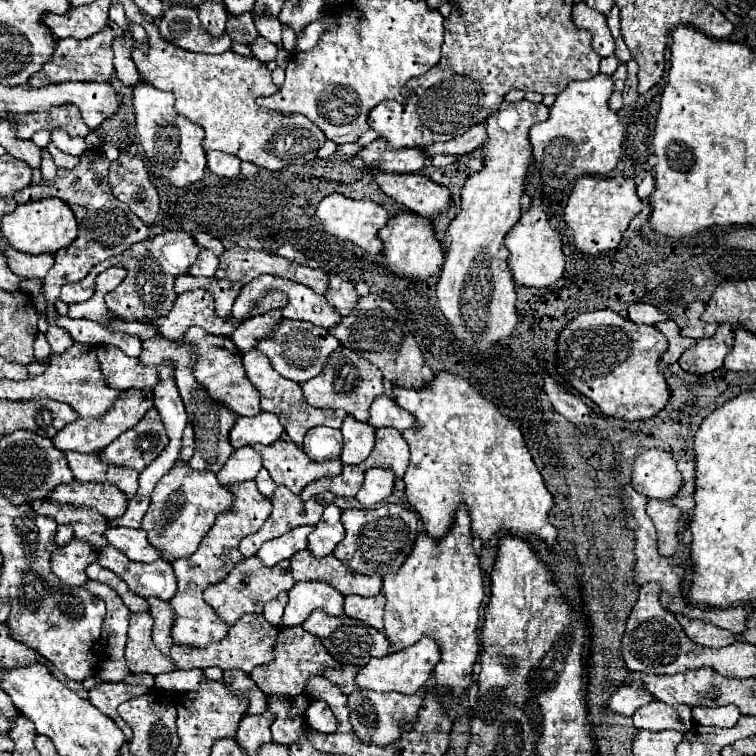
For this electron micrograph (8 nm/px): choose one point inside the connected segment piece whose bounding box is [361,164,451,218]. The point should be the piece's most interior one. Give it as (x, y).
(416, 192)

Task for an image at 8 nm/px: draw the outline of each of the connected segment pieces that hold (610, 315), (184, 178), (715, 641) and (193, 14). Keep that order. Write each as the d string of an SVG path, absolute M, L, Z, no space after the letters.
M595 310L579 314L559 336L557 372L581 394L591 398L605 416L623 420L645 420L655 416L669 402L669 386L659 370L659 358L667 350L667 338L655 326L639 326L613 310Z
M139 82L133 88L133 108L135 108L135 128L141 138L141 146L145 148L145 156L151 166L151 176L153 176L153 166L161 166L161 178L165 182L183 188L187 184L193 184L203 178L207 170L207 160L205 160L205 150L203 150L203 128L189 122L185 116L179 116L173 108L175 96L169 92L161 92L153 88L149 82Z
M675 614L677 622L683 626L685 634L701 644L701 646L729 646L735 642L735 634L729 632L729 630L723 630L715 624L709 624L709 622L699 622L699 620L689 620L681 614Z
M177 4L173 8L167 8L159 20L159 30L169 42L177 44L183 50L203 54L221 54L225 50L231 50L229 34L221 34L219 38L211 36L203 28L197 16L197 8L191 4Z

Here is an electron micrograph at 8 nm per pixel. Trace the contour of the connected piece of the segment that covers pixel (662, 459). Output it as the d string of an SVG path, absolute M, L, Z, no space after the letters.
M661 448L647 450L633 462L631 486L647 498L669 500L679 492L681 482L683 476L675 466L675 458Z

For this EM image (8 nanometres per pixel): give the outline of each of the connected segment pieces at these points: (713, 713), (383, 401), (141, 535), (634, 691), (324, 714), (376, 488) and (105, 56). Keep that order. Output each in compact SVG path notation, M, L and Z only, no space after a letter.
M719 706L719 708L695 708L695 722L701 726L717 726L731 728L737 724L741 712L735 706Z
M385 394L377 396L369 408L369 420L367 420L373 428L385 428L385 426L391 426L399 432L411 428L415 424L415 418L399 408L391 398L387 398Z
M109 528L105 538L111 546L121 550L127 558L135 562L155 562L161 558L161 552L153 548L147 540L147 532L131 530L131 528Z
M633 680L631 684L623 684L609 700L609 708L617 714L623 716L633 716L633 712L637 708L641 708L643 704L649 704L653 700L653 696L649 694L647 688L643 688L641 680Z
M321 700L309 704L305 722L307 722L309 728L313 728L313 730L317 730L321 734L331 734L331 732L337 730L337 718L329 710L329 706L323 704Z
M369 468L365 472L365 482L355 496L365 508L371 508L391 496L395 484L395 474L389 468Z
M109 22L109 26L103 28L103 32L97 32L95 36L89 36L85 40L75 40L75 38L59 40L53 60L47 62L39 72L35 72L35 76L27 80L27 86L41 88L61 82L109 82L113 76L111 42L115 36L123 36L123 30L115 22Z

